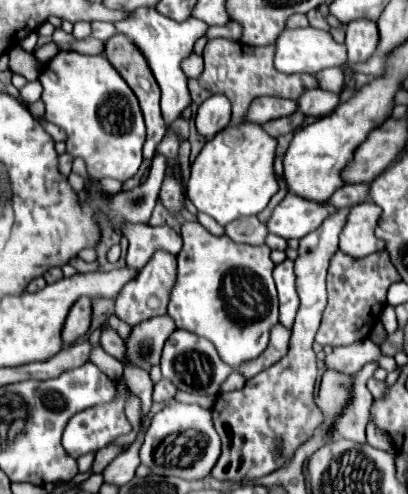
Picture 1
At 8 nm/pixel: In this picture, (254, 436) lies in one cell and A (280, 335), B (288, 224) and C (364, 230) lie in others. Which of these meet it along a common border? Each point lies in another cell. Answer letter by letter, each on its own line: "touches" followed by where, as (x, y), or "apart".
A: touches (278, 361)
B: touches (319, 225)
C: touches (343, 227)

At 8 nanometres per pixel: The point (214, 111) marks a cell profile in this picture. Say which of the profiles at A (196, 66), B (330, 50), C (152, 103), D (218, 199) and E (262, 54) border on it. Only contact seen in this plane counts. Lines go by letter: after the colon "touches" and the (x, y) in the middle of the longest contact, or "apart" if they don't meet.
A: apart
B: apart
C: apart
D: touches (218, 131)
E: touches (227, 99)

